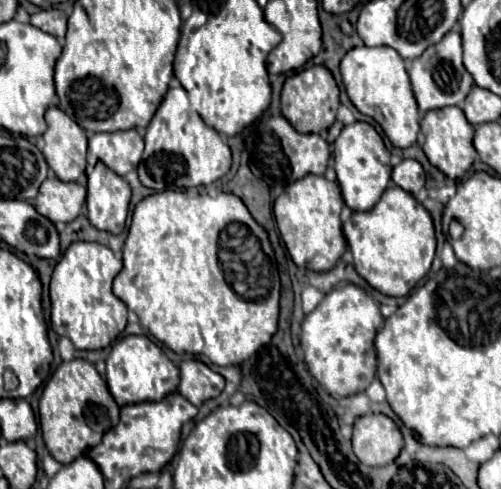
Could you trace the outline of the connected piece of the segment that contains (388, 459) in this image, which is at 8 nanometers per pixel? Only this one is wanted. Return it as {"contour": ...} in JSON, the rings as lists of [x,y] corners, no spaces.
{"contour":[[[368,413],[356,419],[352,447],[364,465],[382,467],[392,463],[400,455],[402,445],[402,433],[390,417],[382,413]]]}

